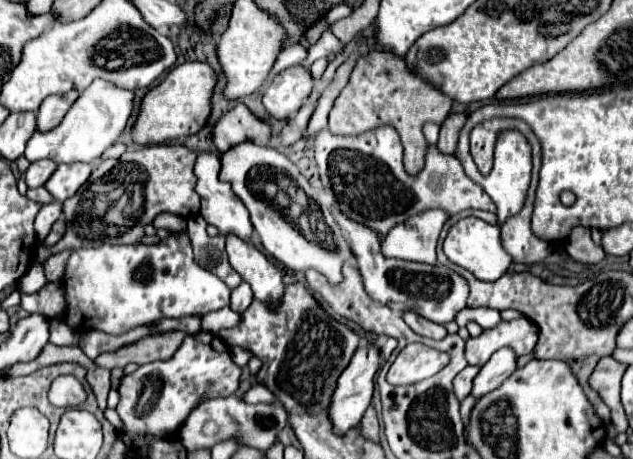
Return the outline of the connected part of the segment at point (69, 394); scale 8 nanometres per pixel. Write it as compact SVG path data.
M60 375L52 381L48 401L54 407L80 407L86 401L86 391L74 375Z

